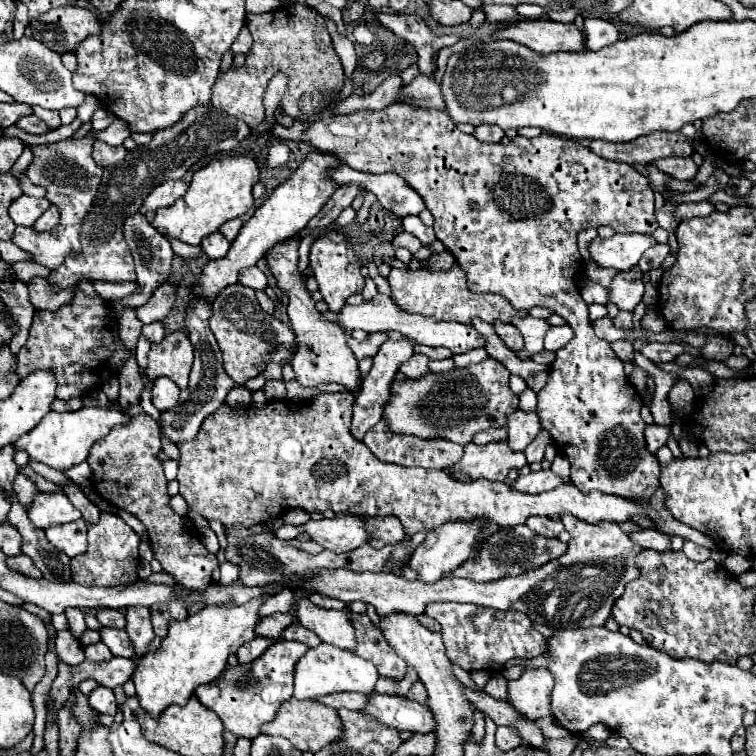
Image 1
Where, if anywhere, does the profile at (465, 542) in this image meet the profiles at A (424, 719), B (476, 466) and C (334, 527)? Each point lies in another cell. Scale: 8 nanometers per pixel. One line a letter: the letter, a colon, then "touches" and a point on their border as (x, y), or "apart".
A: apart
B: apart
C: apart

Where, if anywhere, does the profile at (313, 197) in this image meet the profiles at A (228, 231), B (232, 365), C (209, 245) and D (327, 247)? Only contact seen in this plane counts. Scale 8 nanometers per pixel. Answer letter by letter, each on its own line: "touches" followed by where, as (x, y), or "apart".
A: touches (238, 234)
B: touches (222, 290)
C: touches (222, 257)
D: apart

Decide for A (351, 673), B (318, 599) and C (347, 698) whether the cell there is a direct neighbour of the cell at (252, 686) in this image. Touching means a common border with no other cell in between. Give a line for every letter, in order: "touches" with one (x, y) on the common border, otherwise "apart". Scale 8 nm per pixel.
A: touches (294, 670)
B: apart
C: apart

